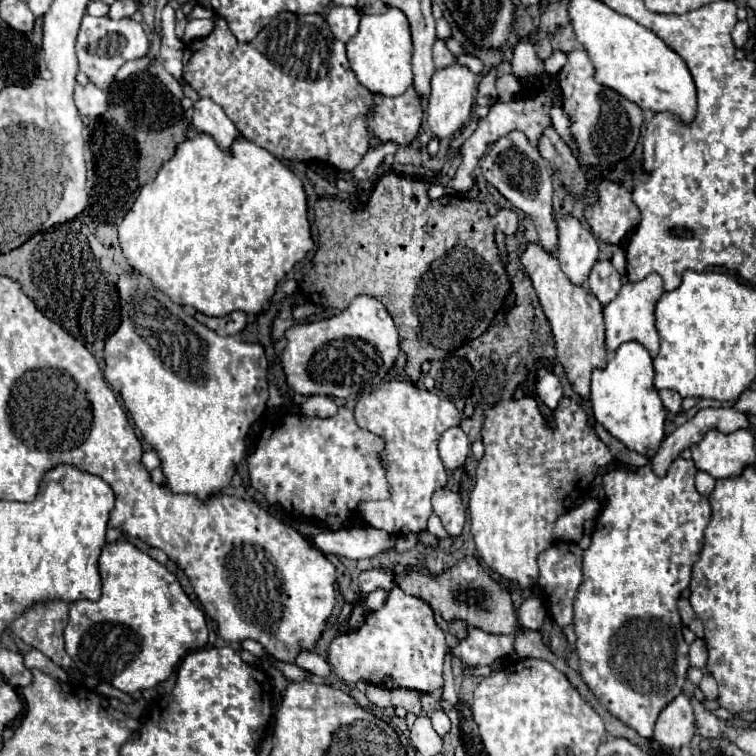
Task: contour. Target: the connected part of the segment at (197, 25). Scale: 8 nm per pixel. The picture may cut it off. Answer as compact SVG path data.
M194 18L194 20L188 20L186 32L184 32L182 40L184 40L184 42L192 42L192 40L196 40L196 38L208 36L212 30L214 30L214 20L206 20L206 18L198 20L198 18Z

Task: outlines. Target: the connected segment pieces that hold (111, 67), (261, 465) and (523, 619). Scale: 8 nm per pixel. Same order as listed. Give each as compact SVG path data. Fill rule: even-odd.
M84 16L78 38L76 38L76 56L80 62L80 72L88 74L90 80L100 86L108 88L116 70L128 62L146 56L150 50L150 42L146 38L146 32L142 26L132 20L132 18L122 18L122 20L110 20L108 16L104 18L94 18L94 16Z
M340 406L338 412L332 416L332 418L308 418L308 416L302 416L302 414L292 414L292 416L286 416L286 420L278 420L270 426L266 426L260 434L260 440L258 440L258 446L256 450L248 456L248 474L250 474L250 482L252 486L270 502L270 504L278 504L282 506L284 510L288 512L294 512L298 514L300 518L306 518L306 520L314 520L314 522L328 522L328 530L342 530L346 526L346 522L358 514L358 504L360 502L366 502L366 500L384 500L390 496L390 488L388 488L388 480L386 480L386 466L382 464L380 460L380 454L384 450L384 440L364 428L360 428L354 420L354 412L346 406Z
M530 596L530 598L524 600L524 604L528 604L528 606L522 606L518 610L520 626L530 628L530 630L538 630L542 626L542 622L544 622L544 616L546 616L544 602L538 596Z

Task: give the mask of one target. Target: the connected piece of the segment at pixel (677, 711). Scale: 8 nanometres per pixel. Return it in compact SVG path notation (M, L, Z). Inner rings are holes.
M680 694L674 698L658 716L654 728L654 740L670 750L680 750L688 746L696 734L696 720L690 706L690 700Z

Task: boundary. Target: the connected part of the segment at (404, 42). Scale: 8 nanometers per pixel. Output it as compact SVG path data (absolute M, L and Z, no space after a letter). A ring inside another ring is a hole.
M390 8L384 14L364 14L356 36L346 44L350 68L354 70L358 82L374 94L400 96L412 86L412 38L408 18L402 10Z

